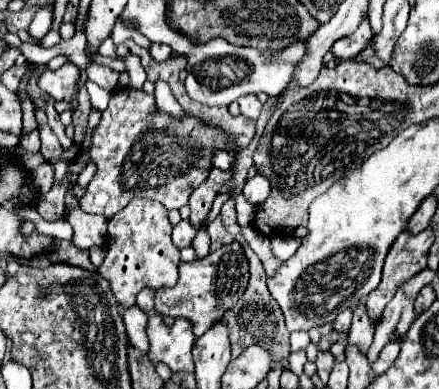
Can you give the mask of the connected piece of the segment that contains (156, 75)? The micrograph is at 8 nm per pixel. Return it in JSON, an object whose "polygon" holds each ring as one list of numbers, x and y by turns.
{"polygon":[[126,39,124,43,120,43,120,45,116,47,116,51,130,51,130,53,138,55,138,57,142,59,142,67,144,67,146,73,148,73,148,81,152,81,152,83,156,83,156,81,168,83,170,89,172,89,174,99,176,99,186,111,190,111,190,113,194,115,194,101,188,97,188,93,186,93,186,89,184,89,184,83,182,83,182,79,180,79,180,71,186,69,186,59,184,59,184,57,170,57,168,61,158,63,158,61,154,61,154,59,150,57,148,49,138,47,132,39]]}

